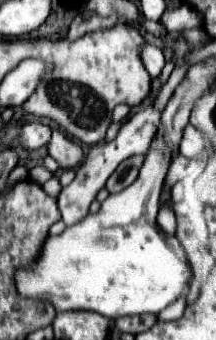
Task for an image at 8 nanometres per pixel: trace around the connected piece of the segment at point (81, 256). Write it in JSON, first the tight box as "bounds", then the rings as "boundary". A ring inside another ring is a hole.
{"bounds":[17,138,191,320],"boundary":[[[155,138],[139,178],[129,188],[109,194],[99,212],[65,228],[63,234],[49,234],[37,260],[17,268],[17,292],[25,298],[49,300],[57,312],[89,310],[111,320],[145,312],[159,314],[177,300],[189,284],[191,268],[177,238],[167,236],[157,224],[159,194],[169,160],[167,144]]]}

